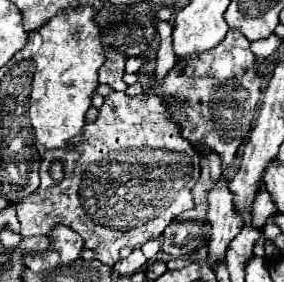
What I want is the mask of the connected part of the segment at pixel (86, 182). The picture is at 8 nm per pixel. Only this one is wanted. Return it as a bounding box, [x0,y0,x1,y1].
[16,92,200,266]

